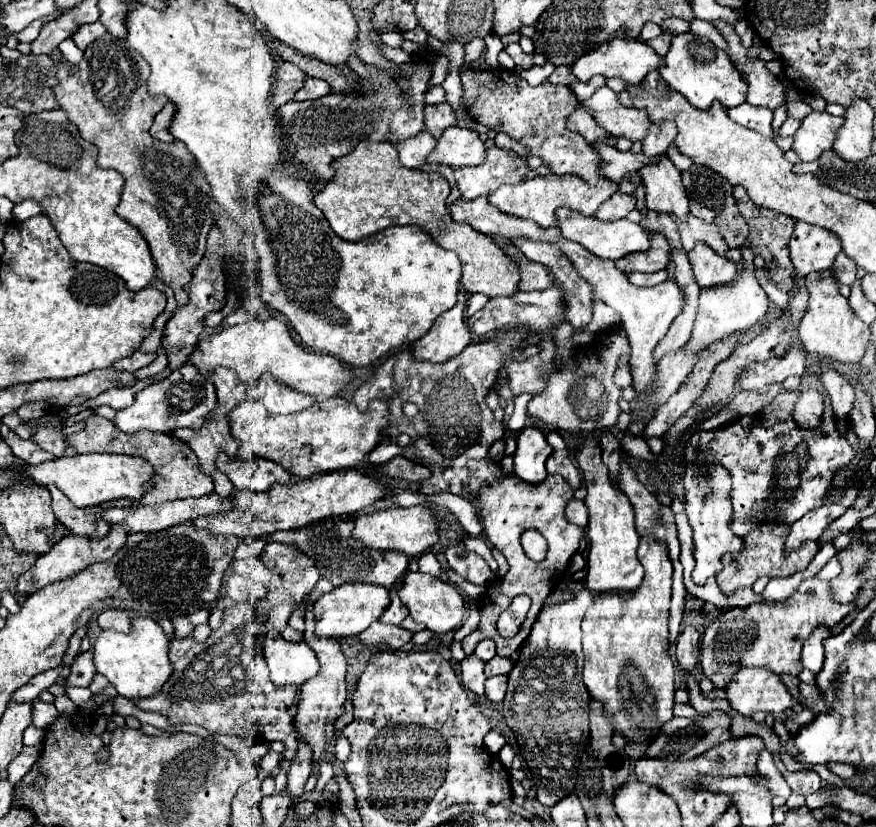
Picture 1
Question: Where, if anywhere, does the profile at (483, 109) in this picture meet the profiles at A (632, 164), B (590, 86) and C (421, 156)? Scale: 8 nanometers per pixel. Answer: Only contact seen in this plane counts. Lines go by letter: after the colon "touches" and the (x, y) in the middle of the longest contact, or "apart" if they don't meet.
A: touches (600, 162)
B: touches (574, 94)
C: apart

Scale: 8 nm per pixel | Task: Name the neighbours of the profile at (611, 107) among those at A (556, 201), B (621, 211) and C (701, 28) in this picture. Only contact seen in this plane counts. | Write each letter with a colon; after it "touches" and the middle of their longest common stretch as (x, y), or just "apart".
A: apart
B: apart
C: apart

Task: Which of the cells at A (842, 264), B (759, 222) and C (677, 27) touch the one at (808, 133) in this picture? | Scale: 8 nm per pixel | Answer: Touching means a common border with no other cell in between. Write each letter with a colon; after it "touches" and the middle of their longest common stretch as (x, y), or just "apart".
A: apart
B: apart
C: apart

